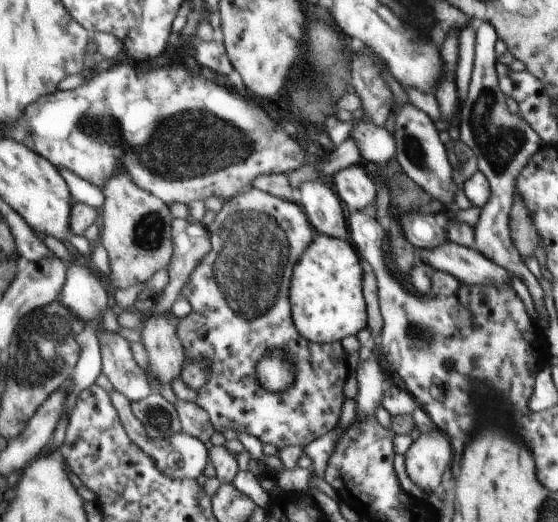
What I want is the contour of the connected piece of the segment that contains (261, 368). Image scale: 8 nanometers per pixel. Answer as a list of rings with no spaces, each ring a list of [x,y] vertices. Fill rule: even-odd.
[[[276,350],[258,362],[256,380],[268,392],[283,393],[293,385],[295,368],[285,352]]]

